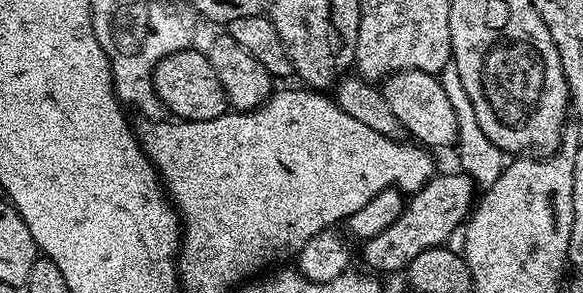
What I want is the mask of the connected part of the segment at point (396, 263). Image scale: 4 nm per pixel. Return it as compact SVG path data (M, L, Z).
M454 171L454 173L441 173L430 177L429 181L412 194L408 198L409 201L405 205L405 210L390 223L386 229L381 229L369 242L365 245L365 250L362 251L361 257L370 265L370 270L381 273L393 273L396 269L404 270L410 263L411 259L415 255L422 253L427 249L435 249L444 246L449 240L449 236L454 233L455 230L464 226L471 210L475 205L475 193L473 197L473 189L475 190L475 182L472 181L466 173L460 171Z

